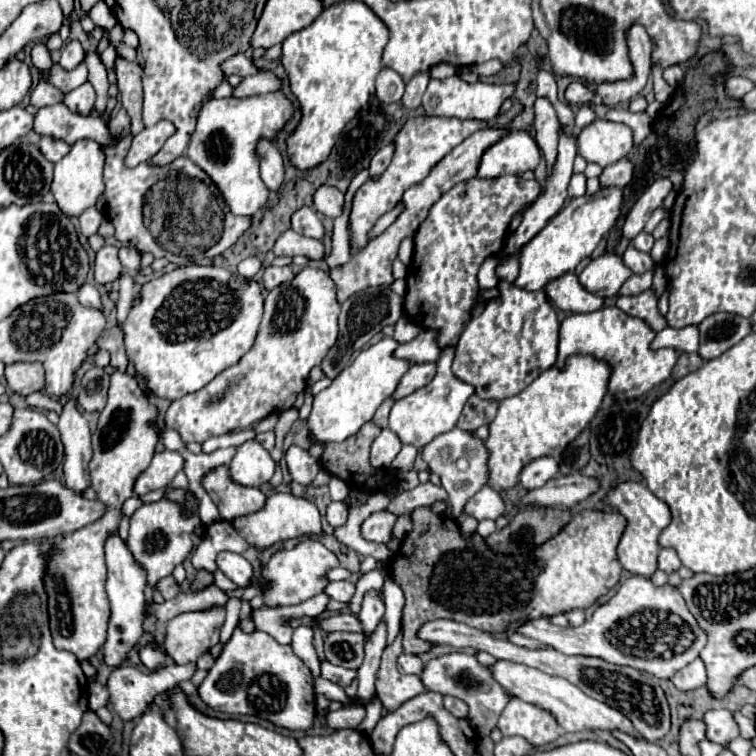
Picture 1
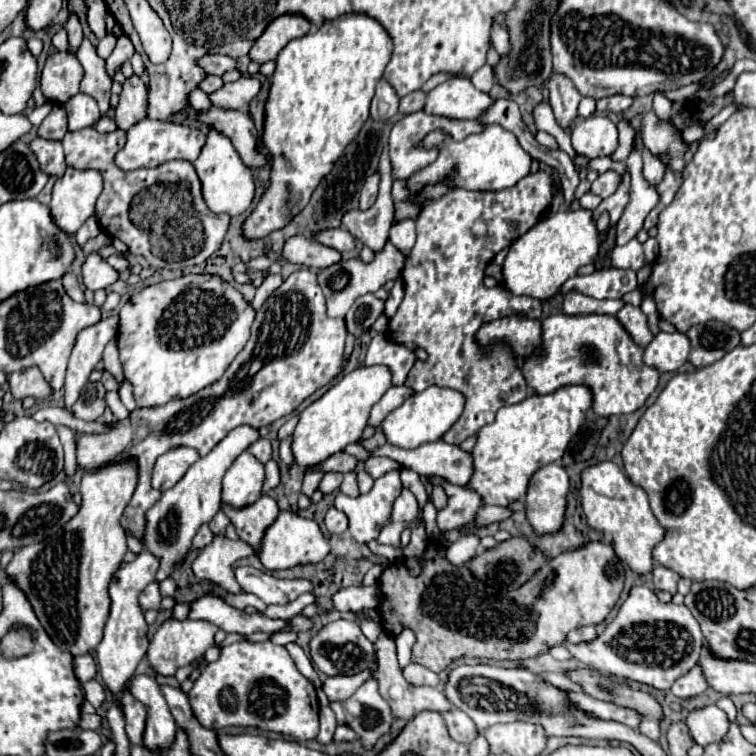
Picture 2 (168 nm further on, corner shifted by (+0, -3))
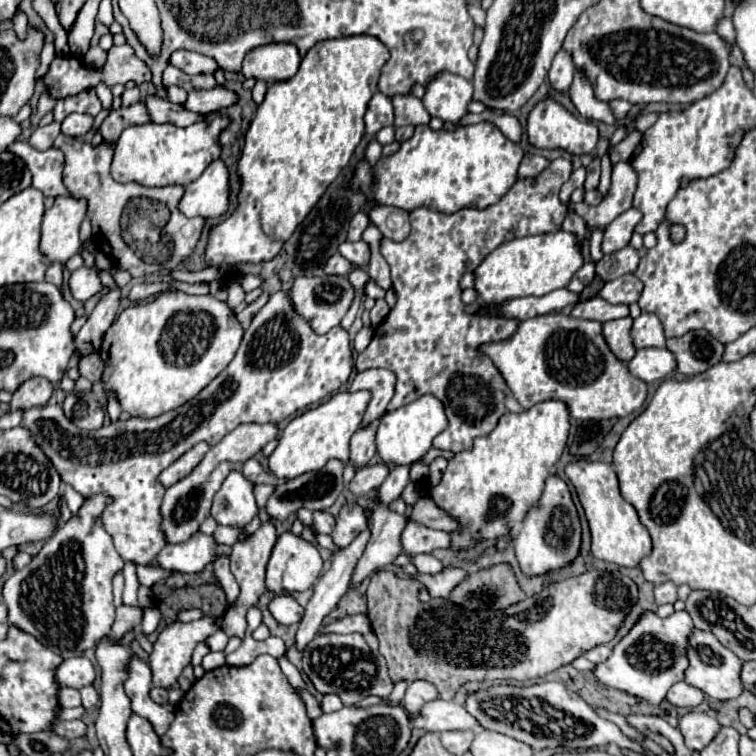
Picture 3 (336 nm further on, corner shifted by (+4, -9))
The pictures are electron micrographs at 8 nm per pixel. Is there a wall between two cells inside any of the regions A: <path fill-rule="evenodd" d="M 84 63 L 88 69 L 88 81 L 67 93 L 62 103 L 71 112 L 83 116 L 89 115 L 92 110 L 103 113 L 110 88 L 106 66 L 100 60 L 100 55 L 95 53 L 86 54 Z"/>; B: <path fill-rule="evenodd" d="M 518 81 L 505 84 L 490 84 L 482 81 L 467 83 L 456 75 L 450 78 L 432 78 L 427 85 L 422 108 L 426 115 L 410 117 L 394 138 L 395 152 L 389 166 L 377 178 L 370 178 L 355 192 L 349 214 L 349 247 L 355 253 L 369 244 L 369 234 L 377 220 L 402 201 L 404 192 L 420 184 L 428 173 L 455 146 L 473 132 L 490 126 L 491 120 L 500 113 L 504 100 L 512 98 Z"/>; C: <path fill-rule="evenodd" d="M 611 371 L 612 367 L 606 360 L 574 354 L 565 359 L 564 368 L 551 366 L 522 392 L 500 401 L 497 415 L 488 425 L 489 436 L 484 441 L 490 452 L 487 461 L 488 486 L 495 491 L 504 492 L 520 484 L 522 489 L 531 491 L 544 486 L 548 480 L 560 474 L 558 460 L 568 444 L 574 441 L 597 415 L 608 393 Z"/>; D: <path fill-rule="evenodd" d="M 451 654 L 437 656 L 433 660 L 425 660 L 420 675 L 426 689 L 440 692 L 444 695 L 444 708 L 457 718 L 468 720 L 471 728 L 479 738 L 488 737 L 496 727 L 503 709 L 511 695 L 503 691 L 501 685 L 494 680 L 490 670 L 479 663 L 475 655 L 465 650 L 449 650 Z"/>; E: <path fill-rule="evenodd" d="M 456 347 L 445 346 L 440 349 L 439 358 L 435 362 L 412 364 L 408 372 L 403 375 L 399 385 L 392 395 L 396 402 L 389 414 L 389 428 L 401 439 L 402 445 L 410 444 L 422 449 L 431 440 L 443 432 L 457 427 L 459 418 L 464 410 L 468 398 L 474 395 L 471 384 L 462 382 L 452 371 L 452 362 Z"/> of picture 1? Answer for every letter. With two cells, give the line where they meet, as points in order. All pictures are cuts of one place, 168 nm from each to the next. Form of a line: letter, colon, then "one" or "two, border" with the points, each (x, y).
A: two, border (88, 80), (95, 93), (94, 109)
B: two, border (426, 115), (456, 117), (458, 119), (482, 119), (489, 122)
C: two, border (557, 460), (550, 455), (535, 457), (517, 475), (519, 483)
D: two, border (444, 695), (455, 695), (466, 704), (468, 708), (466, 719)
E: two, border (436, 363), (436, 372), (425, 385), (396, 400)

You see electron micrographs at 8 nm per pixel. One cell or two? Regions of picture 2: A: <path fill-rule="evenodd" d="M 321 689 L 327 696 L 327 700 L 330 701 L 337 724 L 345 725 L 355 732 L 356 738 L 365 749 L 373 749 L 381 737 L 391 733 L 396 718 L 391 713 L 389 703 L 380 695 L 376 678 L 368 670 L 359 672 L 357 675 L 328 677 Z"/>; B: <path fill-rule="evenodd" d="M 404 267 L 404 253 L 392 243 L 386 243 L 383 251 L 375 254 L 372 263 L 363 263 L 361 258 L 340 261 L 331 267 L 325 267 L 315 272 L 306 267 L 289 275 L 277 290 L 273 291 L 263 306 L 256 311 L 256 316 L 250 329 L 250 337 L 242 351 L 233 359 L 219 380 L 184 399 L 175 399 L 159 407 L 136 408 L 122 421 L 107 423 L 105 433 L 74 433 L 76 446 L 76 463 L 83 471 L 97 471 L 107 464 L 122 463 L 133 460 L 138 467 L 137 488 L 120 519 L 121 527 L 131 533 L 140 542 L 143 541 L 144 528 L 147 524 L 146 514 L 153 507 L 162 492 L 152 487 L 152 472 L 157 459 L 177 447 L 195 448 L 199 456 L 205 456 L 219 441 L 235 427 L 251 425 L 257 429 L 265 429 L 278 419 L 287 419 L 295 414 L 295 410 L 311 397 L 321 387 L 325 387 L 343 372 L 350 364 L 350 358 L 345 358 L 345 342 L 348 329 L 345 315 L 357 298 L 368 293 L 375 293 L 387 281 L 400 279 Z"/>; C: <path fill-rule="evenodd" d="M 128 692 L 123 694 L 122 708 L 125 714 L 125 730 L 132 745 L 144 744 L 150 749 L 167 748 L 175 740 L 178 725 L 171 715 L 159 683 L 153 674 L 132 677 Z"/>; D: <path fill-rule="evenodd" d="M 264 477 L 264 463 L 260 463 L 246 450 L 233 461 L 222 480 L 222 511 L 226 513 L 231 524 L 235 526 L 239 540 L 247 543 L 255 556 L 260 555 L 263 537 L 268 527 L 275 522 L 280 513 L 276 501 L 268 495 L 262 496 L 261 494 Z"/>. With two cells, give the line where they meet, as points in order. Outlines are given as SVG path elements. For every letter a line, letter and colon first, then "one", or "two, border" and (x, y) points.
A: two, border (372, 676), (347, 698), (330, 702)
B: two, border (316, 272), (316, 282), (325, 299), (326, 314), (331, 317), (343, 318)
C: two, border (127, 692), (130, 692), (146, 708), (142, 743)
D: two, border (262, 496), (250, 505), (240, 508), (222, 504)

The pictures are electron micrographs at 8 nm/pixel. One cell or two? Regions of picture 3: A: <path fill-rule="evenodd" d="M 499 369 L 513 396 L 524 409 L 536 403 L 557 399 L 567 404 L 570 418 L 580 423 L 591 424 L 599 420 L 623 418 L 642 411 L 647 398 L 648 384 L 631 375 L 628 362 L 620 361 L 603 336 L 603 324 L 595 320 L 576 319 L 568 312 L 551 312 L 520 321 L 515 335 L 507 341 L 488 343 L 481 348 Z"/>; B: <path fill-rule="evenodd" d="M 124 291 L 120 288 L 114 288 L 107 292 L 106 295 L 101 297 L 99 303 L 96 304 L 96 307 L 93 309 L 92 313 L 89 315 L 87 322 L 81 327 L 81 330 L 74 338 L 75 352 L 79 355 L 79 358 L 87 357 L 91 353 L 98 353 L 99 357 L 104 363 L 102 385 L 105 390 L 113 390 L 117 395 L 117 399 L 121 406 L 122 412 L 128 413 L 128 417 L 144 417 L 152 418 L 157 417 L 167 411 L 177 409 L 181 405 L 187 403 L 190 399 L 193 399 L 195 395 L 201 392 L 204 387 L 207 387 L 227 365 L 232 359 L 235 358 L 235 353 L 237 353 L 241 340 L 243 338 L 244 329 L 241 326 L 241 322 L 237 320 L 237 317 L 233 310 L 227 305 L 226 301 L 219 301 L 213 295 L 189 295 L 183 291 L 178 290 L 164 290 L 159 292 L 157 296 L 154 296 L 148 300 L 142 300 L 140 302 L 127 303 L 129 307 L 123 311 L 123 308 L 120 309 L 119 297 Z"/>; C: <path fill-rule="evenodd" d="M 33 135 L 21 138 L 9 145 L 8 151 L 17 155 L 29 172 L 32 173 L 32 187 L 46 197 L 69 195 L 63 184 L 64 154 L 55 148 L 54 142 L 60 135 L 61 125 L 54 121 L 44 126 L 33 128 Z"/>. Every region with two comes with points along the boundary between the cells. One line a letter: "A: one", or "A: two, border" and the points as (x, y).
A: one
B: two, border (119, 308), (104, 332), (98, 352)
C: two, border (26, 140), (40, 150), (54, 146)

